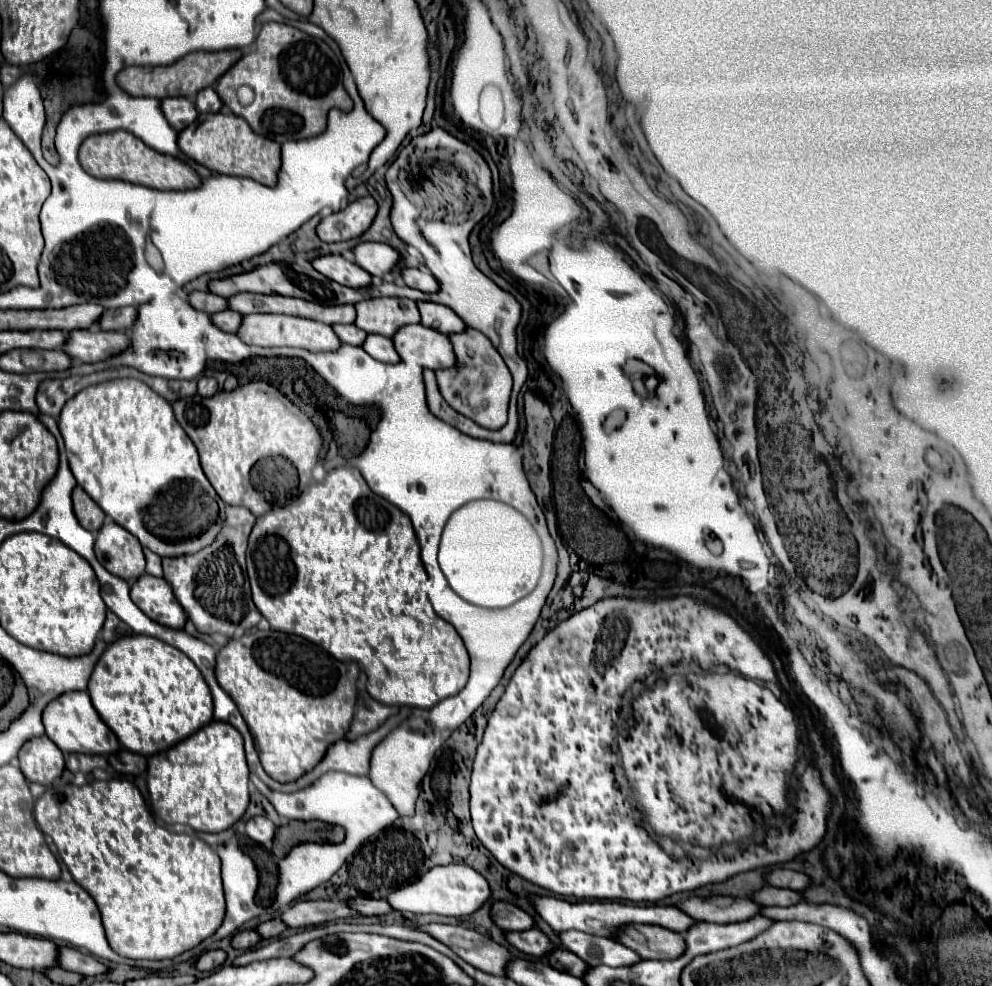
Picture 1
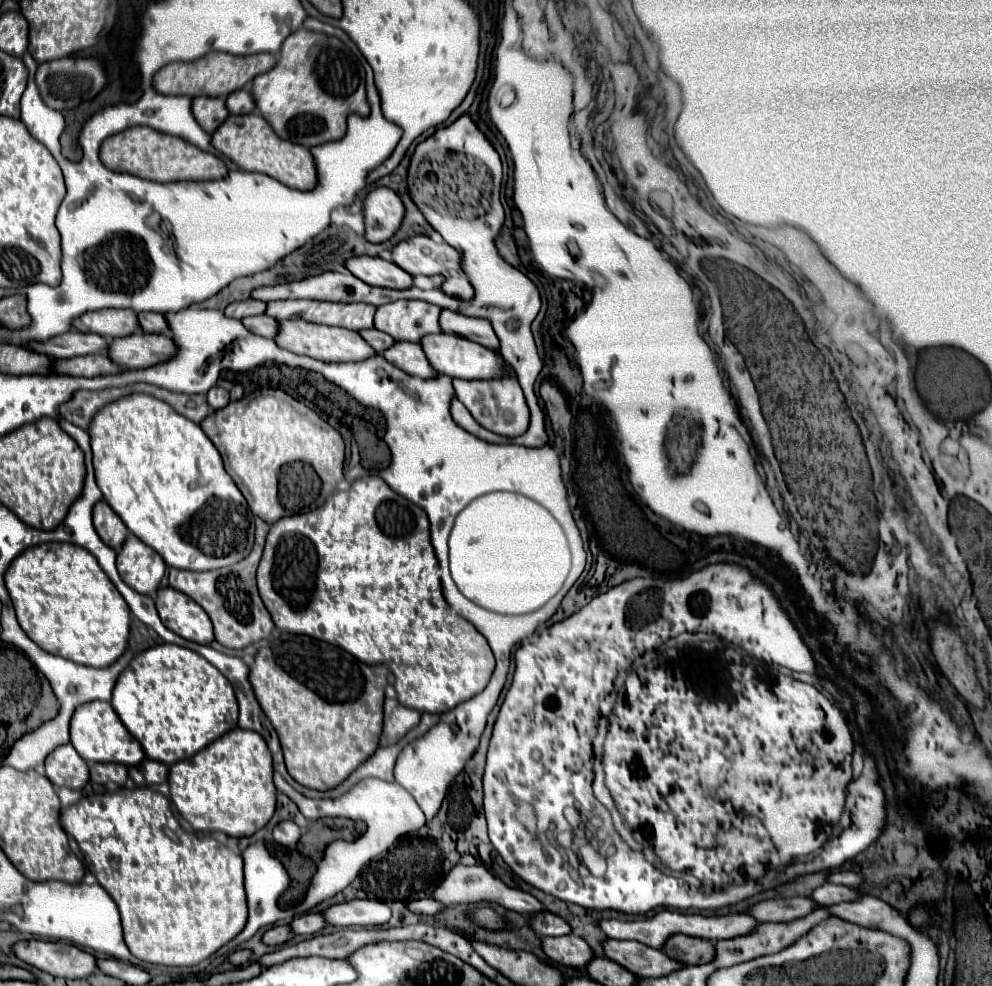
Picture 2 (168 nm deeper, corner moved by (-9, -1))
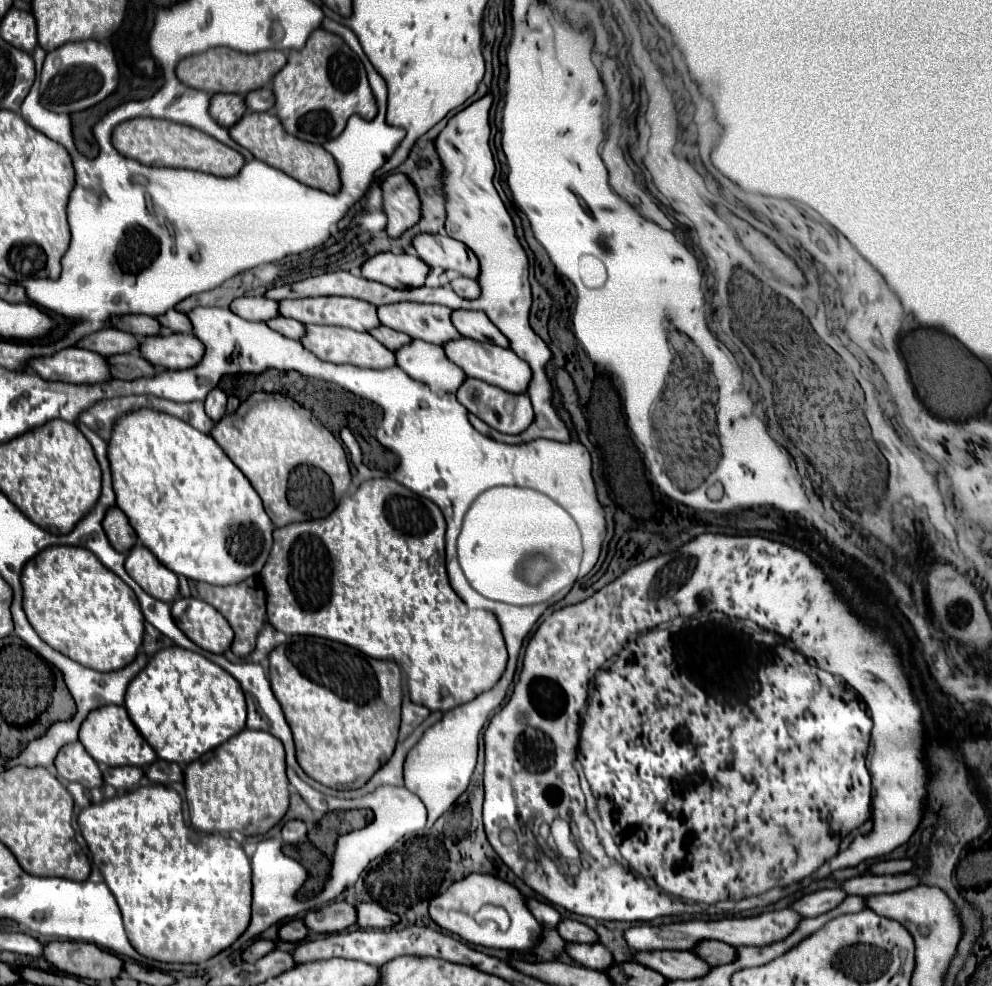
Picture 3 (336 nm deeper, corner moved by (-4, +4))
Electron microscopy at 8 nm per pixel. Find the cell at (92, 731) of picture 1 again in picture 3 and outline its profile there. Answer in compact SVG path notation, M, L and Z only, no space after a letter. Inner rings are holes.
M106 706L106 708L96 708L94 712L90 712L80 726L78 740L98 764L144 768L156 760L154 750L148 746L148 742L136 730L136 726L128 718L128 712L124 706Z

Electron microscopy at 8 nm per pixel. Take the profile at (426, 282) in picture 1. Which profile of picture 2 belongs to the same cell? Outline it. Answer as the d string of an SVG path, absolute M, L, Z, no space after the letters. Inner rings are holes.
M463 275L447 277L441 289L443 289L443 293L447 293L447 295L451 295L451 297L457 297L457 299L471 299L471 297L475 295L471 283L469 283L467 277L463 277Z

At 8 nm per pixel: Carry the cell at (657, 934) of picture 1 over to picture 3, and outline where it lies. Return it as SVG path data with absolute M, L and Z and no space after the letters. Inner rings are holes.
M702 940L694 946L692 954L706 960L706 964L710 964L710 966L720 966L720 964L728 964L734 960L736 948L732 948L724 942L718 942L718 940Z

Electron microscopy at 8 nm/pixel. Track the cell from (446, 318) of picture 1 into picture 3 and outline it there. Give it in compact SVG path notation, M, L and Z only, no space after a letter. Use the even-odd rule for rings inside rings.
M454 310L450 320L458 332L466 338L474 338L480 342L494 342L502 348L508 346L506 336L488 320L484 312L470 312L470 310Z

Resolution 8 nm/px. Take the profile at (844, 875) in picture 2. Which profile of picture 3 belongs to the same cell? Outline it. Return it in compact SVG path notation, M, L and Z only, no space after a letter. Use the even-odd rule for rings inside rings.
M884 860L884 862L876 862L868 868L870 874L894 874L894 872L908 872L914 866L912 860Z

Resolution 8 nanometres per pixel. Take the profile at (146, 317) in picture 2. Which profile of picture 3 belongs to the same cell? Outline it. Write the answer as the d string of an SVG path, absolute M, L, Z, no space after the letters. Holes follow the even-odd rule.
M168 310L166 314L156 318L160 322L160 326L170 328L172 332L190 332L190 322L186 320L184 314L176 312L176 310Z

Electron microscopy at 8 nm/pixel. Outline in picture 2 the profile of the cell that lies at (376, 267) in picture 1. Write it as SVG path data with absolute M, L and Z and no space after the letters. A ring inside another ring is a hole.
M411 237L393 249L393 261L411 275L447 275L451 269L461 273L461 251L447 243L435 243L429 237Z

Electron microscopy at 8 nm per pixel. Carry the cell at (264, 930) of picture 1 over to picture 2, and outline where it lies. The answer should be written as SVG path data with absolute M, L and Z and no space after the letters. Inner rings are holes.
M309 913L309 915L301 915L291 923L293 931L297 935L315 935L321 933L327 927L327 921L323 917L323 913Z

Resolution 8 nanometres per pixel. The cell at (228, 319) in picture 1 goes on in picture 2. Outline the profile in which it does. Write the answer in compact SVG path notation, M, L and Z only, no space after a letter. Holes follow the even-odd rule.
M255 315L255 317L247 317L241 321L243 325L247 325L247 329L255 335L261 335L261 337L267 337L267 339L273 339L275 333L279 333L279 321L273 319L273 317L267 317L267 315Z

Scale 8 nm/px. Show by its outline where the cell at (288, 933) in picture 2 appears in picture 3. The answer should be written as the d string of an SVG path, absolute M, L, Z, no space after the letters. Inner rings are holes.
M290 920L290 922L284 922L280 928L278 928L278 938L280 940L286 940L286 942L300 942L304 940L308 934L308 928L304 926L304 922L300 920L300 924L296 920Z

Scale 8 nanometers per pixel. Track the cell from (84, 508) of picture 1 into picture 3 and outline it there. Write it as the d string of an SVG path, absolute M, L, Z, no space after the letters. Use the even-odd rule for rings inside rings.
M108 508L104 520L102 520L102 528L108 536L108 542L112 544L114 550L118 552L128 552L130 546L136 544L136 536L124 516L124 512L120 508Z

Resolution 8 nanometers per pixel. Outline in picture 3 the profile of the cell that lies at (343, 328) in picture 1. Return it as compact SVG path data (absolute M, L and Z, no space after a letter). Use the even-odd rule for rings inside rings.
M378 326L374 330L370 330L370 336L374 336L380 344L384 344L388 350L398 350L400 346L408 344L412 338L402 334L402 332L396 332L392 328L386 328L386 326Z

